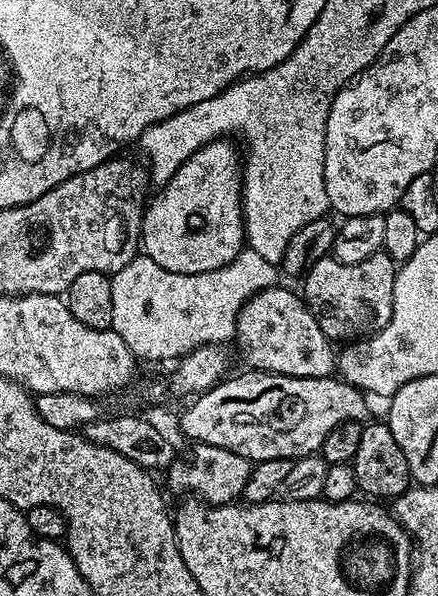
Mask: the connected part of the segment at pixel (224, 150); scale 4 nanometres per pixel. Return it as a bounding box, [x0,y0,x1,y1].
[140,139,246,273]

